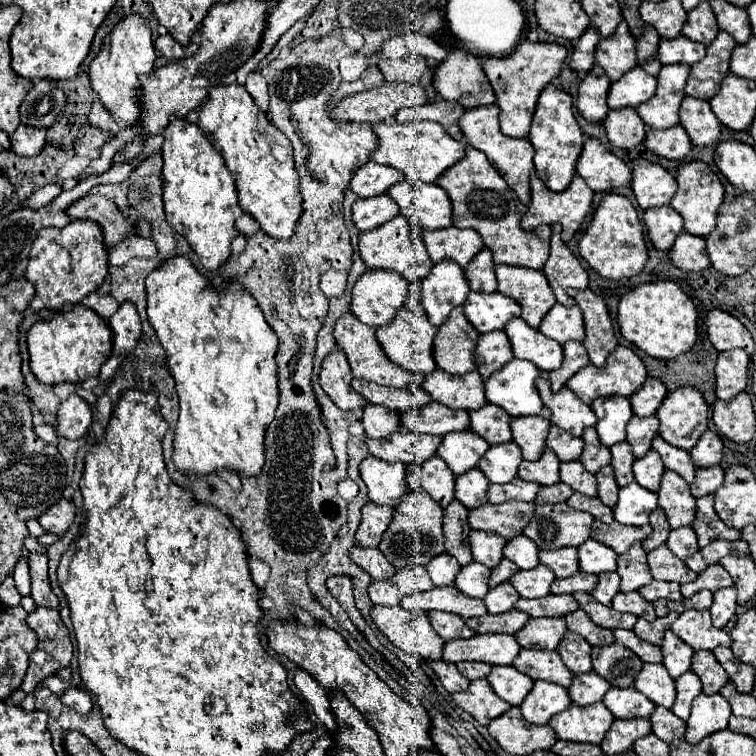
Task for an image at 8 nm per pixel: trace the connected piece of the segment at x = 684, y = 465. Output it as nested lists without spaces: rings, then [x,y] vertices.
[[[659,436],[653,438],[651,446],[653,446],[653,450],[657,450],[657,452],[661,454],[667,470],[677,472],[677,474],[679,474],[685,482],[689,482],[689,484],[695,480],[695,478],[693,478],[693,476],[695,476],[695,466],[693,466],[693,462],[691,462],[691,456],[689,456],[687,450],[679,450],[679,448],[667,444],[667,442],[665,442],[663,438],[659,438]]]

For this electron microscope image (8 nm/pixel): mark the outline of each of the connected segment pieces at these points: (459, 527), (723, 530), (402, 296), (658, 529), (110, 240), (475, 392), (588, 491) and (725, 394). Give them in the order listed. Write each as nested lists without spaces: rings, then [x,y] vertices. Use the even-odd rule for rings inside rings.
[[[453,500],[445,510],[443,510],[443,536],[445,536],[445,548],[447,554],[455,556],[461,566],[471,562],[471,550],[467,544],[469,536],[469,526],[467,526],[467,508],[459,502]]]
[[[713,494],[697,498],[697,516],[695,516],[695,522],[691,524],[691,528],[697,534],[699,548],[707,546],[709,542],[713,542],[717,538],[737,540],[739,534],[741,534],[739,530],[729,528],[727,524],[723,524],[721,518],[715,514],[715,510],[713,510]]]
[[[367,270],[353,286],[351,314],[369,326],[381,326],[395,318],[395,312],[409,296],[409,282],[393,270]]]
[[[659,508],[651,512],[651,516],[649,516],[649,524],[653,526],[653,532],[641,542],[645,550],[653,550],[653,548],[665,544],[667,534],[669,534],[669,530],[671,530],[669,524],[667,524],[667,518],[665,518],[665,514],[663,514],[663,510],[659,510]]]
[[[87,194],[83,198],[79,198],[77,202],[73,202],[67,208],[69,218],[77,220],[77,218],[87,218],[93,220],[101,226],[103,238],[105,238],[105,246],[115,246],[119,240],[123,240],[127,234],[133,234],[133,222],[121,214],[115,206],[115,202],[111,202],[105,196],[93,196]]]
[[[435,368],[427,376],[423,376],[421,386],[411,382],[407,388],[411,392],[425,390],[435,402],[441,402],[441,404],[445,404],[449,408],[457,408],[457,410],[481,408],[487,404],[483,380],[479,378],[477,370],[455,376],[455,374]]]
[[[579,460],[561,462],[559,478],[561,482],[569,484],[575,492],[581,492],[585,496],[597,496],[597,480],[591,472],[583,470],[583,464]]]
[[[733,348],[719,352],[715,366],[715,376],[717,376],[715,394],[719,400],[731,400],[735,398],[735,394],[745,390],[747,366],[749,366],[749,356],[743,350]]]

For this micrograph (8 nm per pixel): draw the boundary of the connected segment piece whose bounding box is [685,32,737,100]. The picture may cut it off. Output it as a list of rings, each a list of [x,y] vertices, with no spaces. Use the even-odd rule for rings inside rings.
[[[719,32],[715,40],[707,46],[707,54],[703,60],[691,66],[685,94],[701,100],[711,100],[719,89],[719,82],[729,74],[731,50],[737,42],[727,32]]]

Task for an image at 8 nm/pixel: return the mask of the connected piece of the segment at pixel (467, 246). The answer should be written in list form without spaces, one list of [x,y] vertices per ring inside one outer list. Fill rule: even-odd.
[[[455,226],[441,230],[423,230],[423,240],[433,262],[445,258],[457,262],[461,268],[483,248],[483,240],[475,230],[459,230]]]

